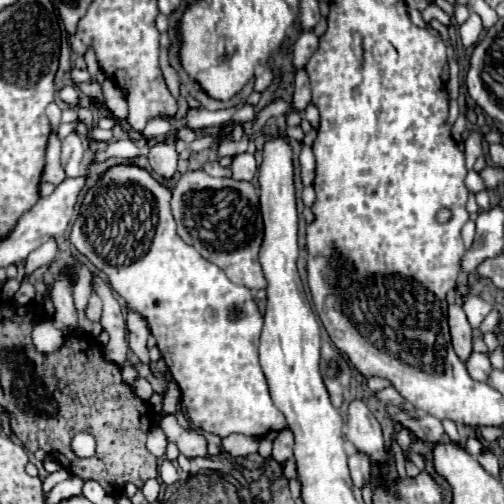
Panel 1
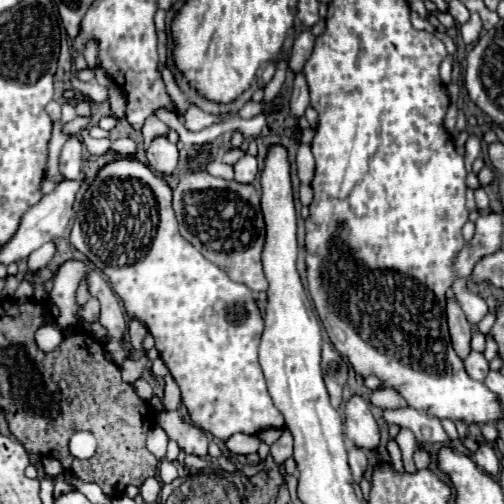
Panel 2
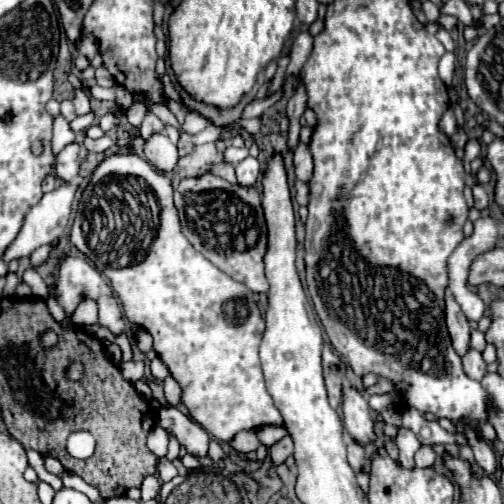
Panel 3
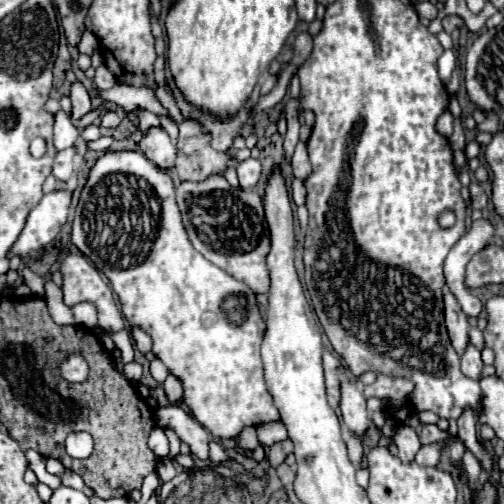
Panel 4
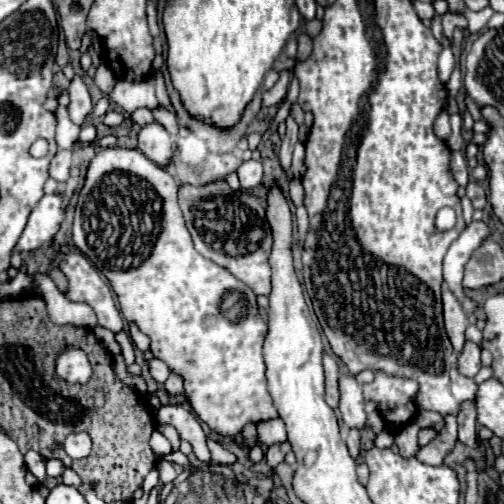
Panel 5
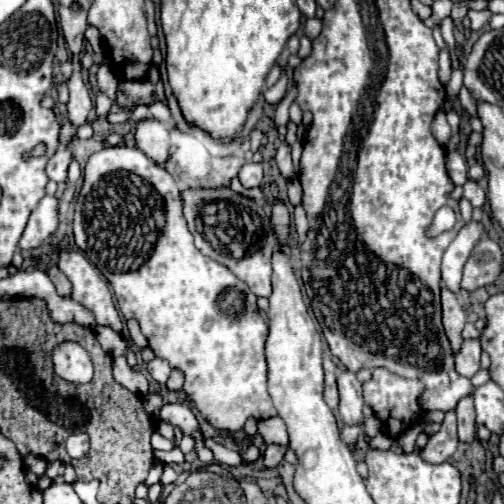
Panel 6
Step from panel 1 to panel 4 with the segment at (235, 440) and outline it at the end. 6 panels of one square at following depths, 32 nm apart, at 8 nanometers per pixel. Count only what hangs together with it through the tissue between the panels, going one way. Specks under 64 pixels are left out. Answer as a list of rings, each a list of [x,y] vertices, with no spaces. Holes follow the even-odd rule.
[[[244,428],[238,438],[236,438],[236,446],[240,450],[254,450],[260,446],[258,438],[256,438],[256,428]]]

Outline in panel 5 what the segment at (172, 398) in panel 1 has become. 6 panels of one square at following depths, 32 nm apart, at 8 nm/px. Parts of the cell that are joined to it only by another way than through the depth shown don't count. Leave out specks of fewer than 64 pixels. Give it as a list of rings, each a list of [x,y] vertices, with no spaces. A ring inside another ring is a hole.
[[[170,374],[164,386],[166,386],[166,392],[168,392],[170,396],[180,396],[180,394],[182,394],[182,378],[176,376],[176,374]]]

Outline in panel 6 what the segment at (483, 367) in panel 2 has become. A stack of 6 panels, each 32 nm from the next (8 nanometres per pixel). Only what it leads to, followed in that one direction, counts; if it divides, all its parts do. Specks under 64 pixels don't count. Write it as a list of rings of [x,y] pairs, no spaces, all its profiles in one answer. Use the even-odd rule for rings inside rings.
[[[464,340],[460,352],[456,354],[456,370],[462,376],[472,378],[480,370],[481,354],[480,340]]]

